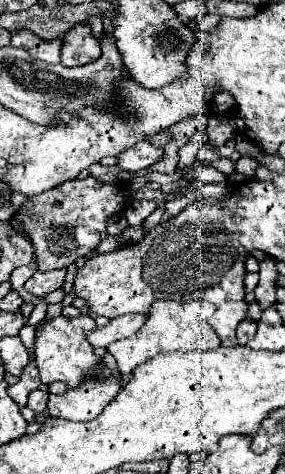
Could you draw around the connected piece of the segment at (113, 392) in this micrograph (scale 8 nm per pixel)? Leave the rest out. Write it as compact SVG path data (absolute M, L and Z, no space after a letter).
M103 368L103 372L109 376L107 382L89 380L85 388L69 390L67 394L59 394L59 396L51 394L47 404L47 414L65 420L77 420L77 422L95 420L101 414L101 410L119 394L121 388L119 380L111 376L107 368Z

